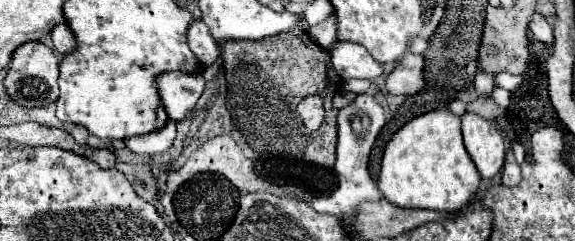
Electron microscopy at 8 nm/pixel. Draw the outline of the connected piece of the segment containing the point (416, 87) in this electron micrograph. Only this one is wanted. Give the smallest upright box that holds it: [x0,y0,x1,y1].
[386,59,424,95]

